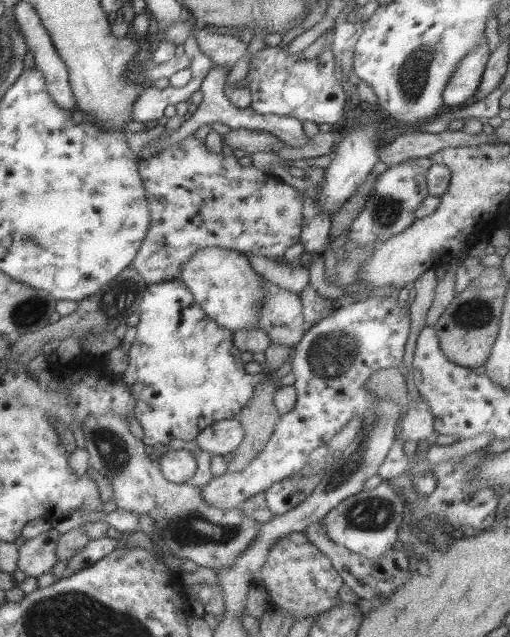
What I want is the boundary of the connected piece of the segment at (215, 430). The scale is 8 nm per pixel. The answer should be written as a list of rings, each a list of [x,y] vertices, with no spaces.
[[[236,417],[212,423],[194,439],[198,448],[210,455],[226,456],[238,448],[244,438],[243,426]]]

